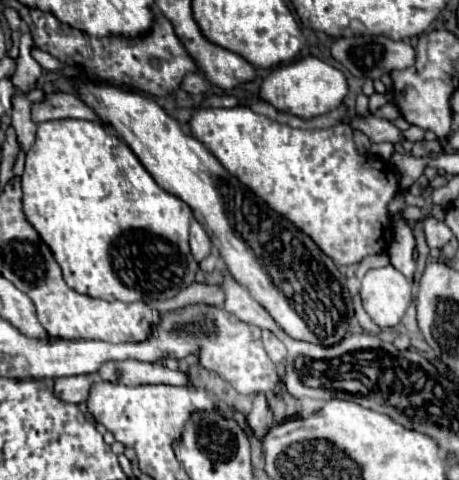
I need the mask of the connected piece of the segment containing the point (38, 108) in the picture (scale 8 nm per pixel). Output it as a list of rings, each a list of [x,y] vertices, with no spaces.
[[[62,91],[46,93],[40,103],[32,103],[31,115],[36,123],[50,121],[50,119],[66,119],[66,117],[90,119],[100,123],[96,113],[80,97],[72,93],[62,93]]]

